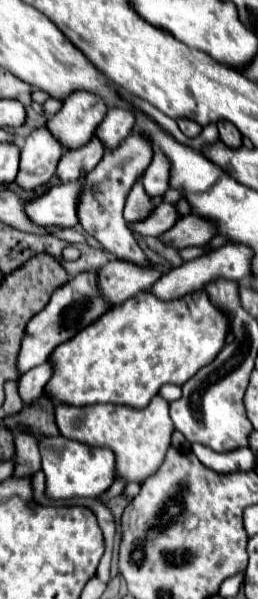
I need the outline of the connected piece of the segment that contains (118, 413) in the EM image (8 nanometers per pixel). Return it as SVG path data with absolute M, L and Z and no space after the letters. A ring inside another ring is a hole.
M156 395L148 407L134 411L130 407L122 407L122 405L88 405L88 407L66 407L66 405L58 405L56 407L56 425L60 429L62 437L68 437L72 441L84 443L88 447L108 447L114 455L116 455L116 479L124 479L126 483L144 483L148 477L152 477L166 455L166 449L170 447L170 437L174 431L174 423L168 415L168 403Z

